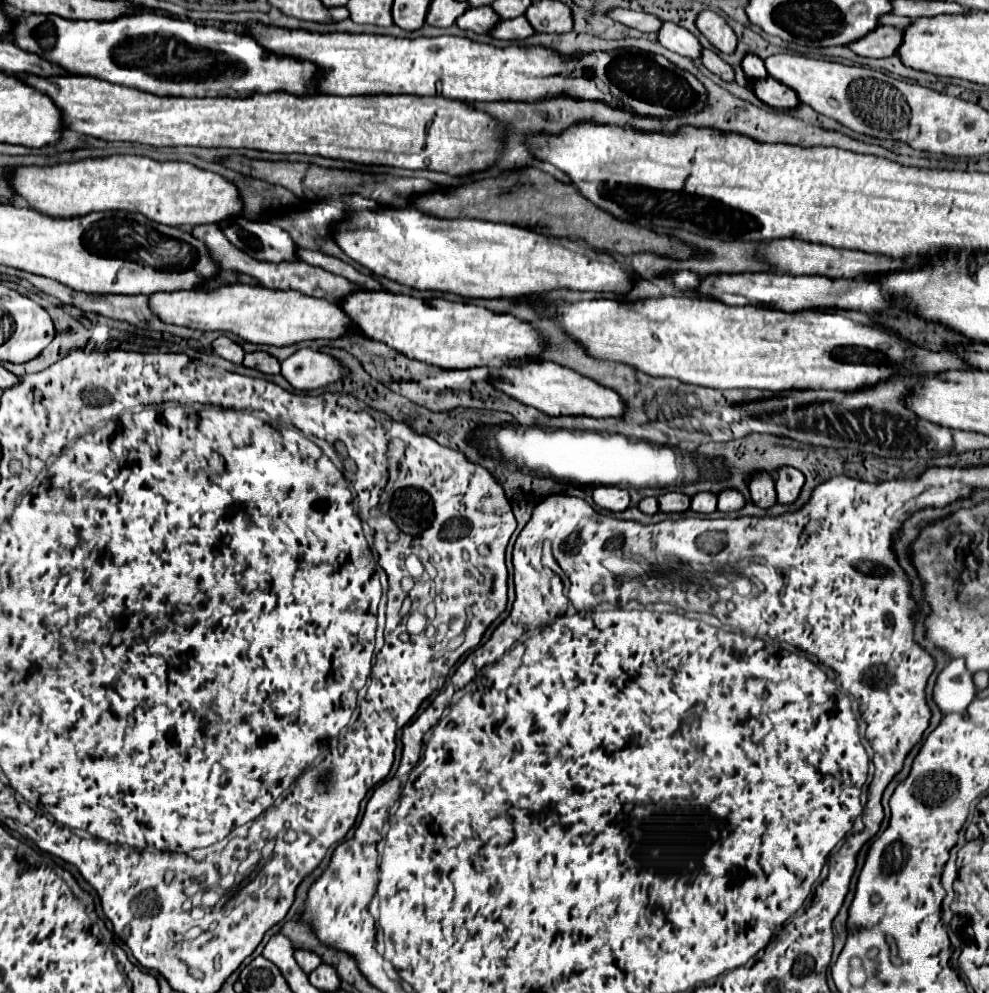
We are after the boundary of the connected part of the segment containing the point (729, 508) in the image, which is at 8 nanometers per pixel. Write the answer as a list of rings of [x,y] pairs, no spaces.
[[[726,488],[718,492],[718,510],[722,512],[734,512],[744,506],[744,496],[736,488]]]

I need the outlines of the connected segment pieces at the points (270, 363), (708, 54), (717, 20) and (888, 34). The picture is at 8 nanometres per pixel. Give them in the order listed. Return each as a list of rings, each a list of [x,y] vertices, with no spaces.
[[[250,352],[244,358],[244,366],[256,368],[264,374],[280,374],[280,362],[266,352]]]
[[[704,50],[704,54],[702,54],[702,64],[704,64],[712,74],[720,76],[722,80],[726,80],[726,82],[732,82],[732,80],[734,80],[734,70],[732,70],[732,66],[728,66],[716,52]]]
[[[704,10],[698,18],[696,18],[696,26],[698,30],[710,40],[710,44],[724,52],[724,54],[732,54],[732,50],[736,50],[736,34],[734,30],[724,22],[724,18],[720,18],[716,12],[712,10]]]
[[[878,26],[876,30],[870,30],[864,38],[850,42],[848,48],[858,56],[868,58],[886,58],[896,54],[896,46],[900,46],[900,30],[894,30],[892,26]]]

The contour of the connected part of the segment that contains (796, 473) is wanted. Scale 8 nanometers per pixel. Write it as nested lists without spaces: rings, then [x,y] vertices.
[[[782,466],[776,472],[778,472],[778,480],[776,480],[778,502],[782,502],[782,504],[794,502],[800,494],[802,484],[804,484],[804,474],[792,466]]]

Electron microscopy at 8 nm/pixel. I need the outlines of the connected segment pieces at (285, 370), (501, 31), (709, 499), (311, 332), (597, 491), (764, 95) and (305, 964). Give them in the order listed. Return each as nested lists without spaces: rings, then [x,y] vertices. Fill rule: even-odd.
[[[302,348],[282,362],[282,376],[296,390],[320,390],[342,380],[348,374],[346,366],[330,354]]]
[[[520,16],[516,20],[502,20],[500,26],[496,26],[496,30],[494,30],[494,38],[498,38],[498,40],[526,40],[532,34],[534,34],[534,30],[526,22],[524,16]]]
[[[698,492],[692,496],[690,508],[694,512],[714,512],[716,510],[716,494],[712,492]]]
[[[228,284],[214,290],[178,290],[178,292],[156,292],[148,300],[150,310],[166,324],[186,326],[192,330],[232,332],[242,340],[254,344],[288,346],[302,340],[316,338],[338,338],[352,332],[344,312],[322,298],[312,298],[296,290],[272,290],[250,284]]]
[[[596,486],[592,490],[592,498],[596,502],[596,506],[610,510],[610,512],[620,512],[626,510],[630,504],[630,496],[628,490],[618,488],[618,486]]]
[[[774,78],[752,82],[752,90],[764,104],[776,110],[794,110],[800,106],[798,94]]]
[[[296,948],[296,950],[294,950],[294,958],[296,958],[296,962],[302,966],[302,970],[304,970],[306,974],[312,972],[312,970],[322,962],[316,952],[312,952],[312,950],[302,950],[302,948]]]

